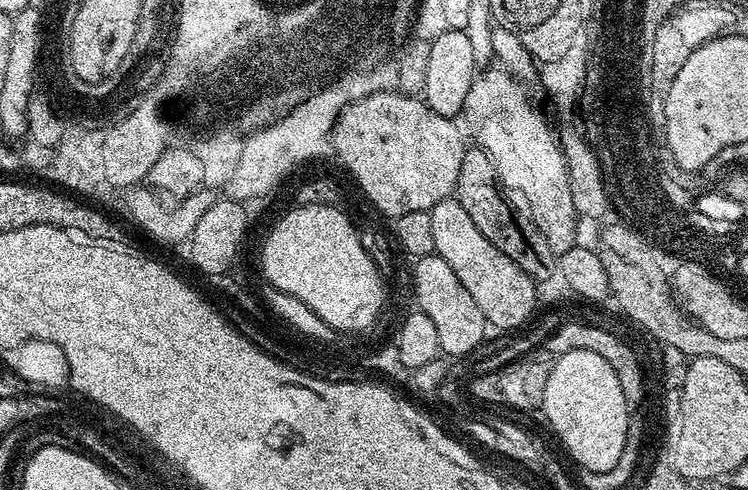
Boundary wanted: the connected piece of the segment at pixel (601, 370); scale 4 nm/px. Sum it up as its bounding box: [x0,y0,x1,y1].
[542,350,628,471]

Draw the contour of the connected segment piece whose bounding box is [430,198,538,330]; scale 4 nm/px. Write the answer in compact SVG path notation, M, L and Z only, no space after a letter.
M449 198L435 204L430 212L430 223L434 233L435 255L441 256L458 274L458 282L466 286L466 291L474 298L478 310L496 330L510 330L513 324L527 325L533 319L532 311L538 308L536 301L537 281L532 279L522 266L510 262L498 246L494 246L478 226L474 226L470 214L462 207L462 202Z

